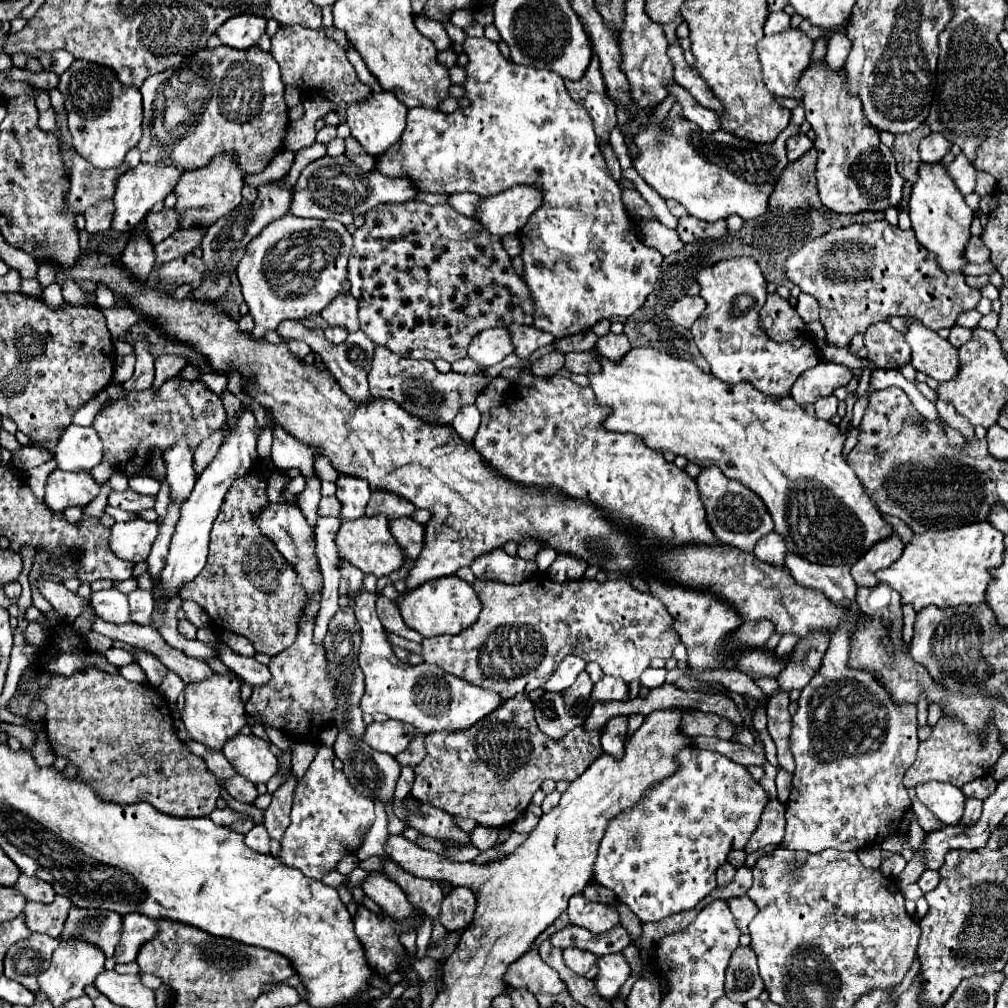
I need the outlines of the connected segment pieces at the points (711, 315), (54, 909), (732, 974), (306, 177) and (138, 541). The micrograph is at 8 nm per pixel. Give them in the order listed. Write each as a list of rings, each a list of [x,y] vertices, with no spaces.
[[[753,258],[723,260],[697,274],[701,296],[707,302],[701,318],[691,326],[693,340],[711,366],[711,374],[723,382],[751,382],[769,398],[785,398],[793,382],[805,370],[819,364],[819,348],[811,334],[803,332],[787,342],[775,342],[759,328],[759,310],[765,304],[765,278]]]
[[[57,896],[53,904],[27,902],[23,910],[25,924],[31,932],[41,932],[51,938],[59,938],[63,924],[67,920],[69,908],[71,908],[71,902],[65,896]]]
[[[739,946],[729,962],[725,976],[725,994],[733,1002],[747,1004],[765,990],[765,984],[757,970],[757,958],[751,946]]]
[[[323,156],[315,162],[311,162],[299,176],[297,184],[293,186],[293,198],[289,212],[301,218],[319,218],[327,220],[333,218],[345,226],[353,224],[353,218],[359,214],[365,214],[369,208],[381,204],[381,202],[405,202],[415,198],[417,190],[413,184],[409,184],[407,178],[389,178],[377,170],[363,172],[353,162],[347,160],[347,156]]]
[[[143,518],[131,522],[117,522],[111,526],[109,546],[115,556],[129,562],[145,562],[149,550],[157,536],[157,522],[147,522]]]

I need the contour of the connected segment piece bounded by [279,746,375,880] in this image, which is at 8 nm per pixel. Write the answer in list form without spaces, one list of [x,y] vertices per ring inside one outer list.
[[[321,746],[305,776],[295,788],[291,824],[281,840],[279,860],[301,870],[313,880],[321,880],[345,854],[355,854],[361,844],[361,834],[373,824],[373,800],[361,796],[349,786],[347,776],[333,768],[333,750]]]

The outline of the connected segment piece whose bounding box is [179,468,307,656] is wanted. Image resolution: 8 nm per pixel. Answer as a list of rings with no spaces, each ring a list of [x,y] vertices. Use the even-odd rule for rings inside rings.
[[[253,468],[249,470],[243,478],[237,478],[229,492],[225,494],[223,506],[219,510],[219,516],[215,518],[215,526],[211,530],[211,544],[209,544],[209,556],[207,556],[207,566],[203,572],[185,584],[179,590],[181,598],[189,598],[197,602],[209,616],[209,624],[219,630],[219,632],[233,632],[239,636],[245,636],[257,652],[261,654],[281,654],[281,650],[287,650],[295,638],[297,638],[297,628],[301,622],[301,612],[307,602],[305,588],[297,582],[297,572],[281,558],[279,550],[273,546],[271,540],[267,540],[259,528],[247,518],[253,512],[257,512],[261,506],[267,506],[267,496],[265,496],[267,482],[265,478],[259,476],[259,472]]]

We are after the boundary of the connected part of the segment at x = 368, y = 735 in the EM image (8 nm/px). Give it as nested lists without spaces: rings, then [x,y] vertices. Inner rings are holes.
[[[373,722],[365,730],[365,742],[377,750],[377,752],[387,752],[391,756],[397,756],[403,752],[409,742],[415,738],[413,726],[405,726],[405,722]]]

